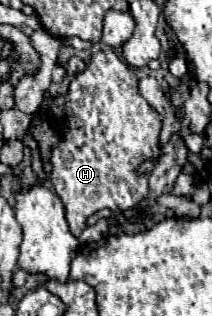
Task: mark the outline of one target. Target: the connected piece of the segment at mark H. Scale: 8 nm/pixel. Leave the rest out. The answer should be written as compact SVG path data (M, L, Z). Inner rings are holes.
M106 47L100 49L92 55L88 61L86 71L78 73L74 81L70 83L70 91L63 95L52 96L52 99L42 101L42 111L48 111L48 117L60 127L62 131L62 141L52 149L52 185L62 199L64 211L66 211L66 221L70 225L70 233L78 238L84 227L86 219L100 211L100 209L110 209L110 211L124 211L132 209L142 197L148 193L148 173L138 177L136 167L146 161L158 157L158 135L162 129L162 115L158 115L146 99L138 93L138 77L134 71L122 63L114 49Z

